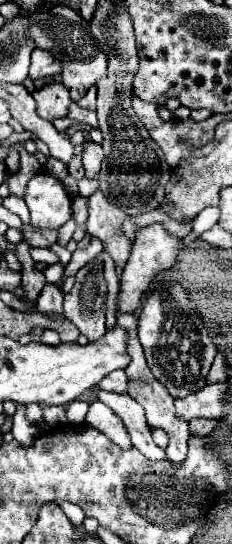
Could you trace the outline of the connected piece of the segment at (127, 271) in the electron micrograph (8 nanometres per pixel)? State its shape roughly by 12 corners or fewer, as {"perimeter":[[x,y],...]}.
{"perimeter":[[161,223],[135,233],[117,309],[135,311],[181,241]]}

